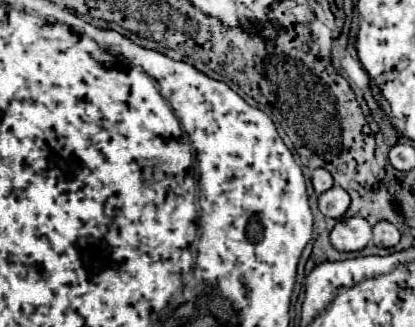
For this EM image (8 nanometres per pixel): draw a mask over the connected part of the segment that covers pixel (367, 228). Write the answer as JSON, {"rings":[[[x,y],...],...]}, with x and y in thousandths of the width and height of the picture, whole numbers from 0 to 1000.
{"rings":[[[863,657],[829,664],[805,688],[795,737],[814,768],[872,768],[896,737],[896,688]]]}

